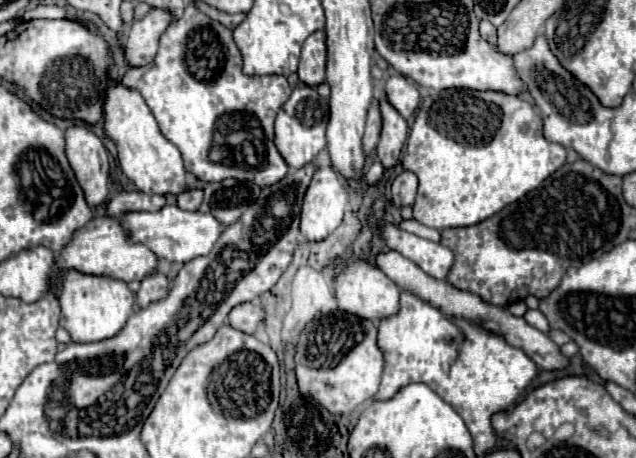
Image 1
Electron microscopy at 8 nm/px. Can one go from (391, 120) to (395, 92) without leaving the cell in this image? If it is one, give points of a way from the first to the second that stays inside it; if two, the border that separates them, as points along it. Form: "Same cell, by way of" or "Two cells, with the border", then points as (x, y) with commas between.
Two cells, with the border (381, 89), (386, 93), (386, 98), (390, 101), (390, 104), (409, 121)

